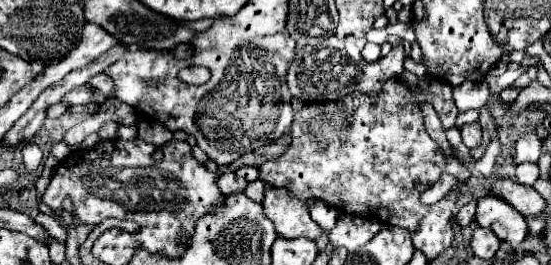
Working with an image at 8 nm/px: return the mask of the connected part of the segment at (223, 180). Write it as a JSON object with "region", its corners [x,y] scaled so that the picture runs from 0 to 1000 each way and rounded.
{"region":[[[408,649],[408,657],[401,657],[401,672],[397,672],[397,717],[401,717],[401,725],[408,725],[408,732],[445,725],[448,694],[452,694],[448,679],[430,672],[430,664],[426,664],[426,657],[419,657],[419,649]]]}

